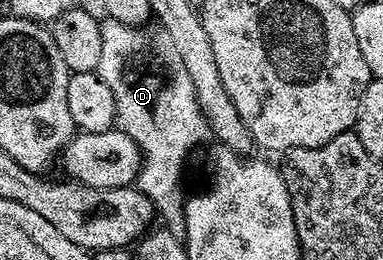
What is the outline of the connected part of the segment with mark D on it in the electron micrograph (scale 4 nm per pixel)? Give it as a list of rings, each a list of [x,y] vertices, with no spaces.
[[[109,18],[100,24],[100,62],[96,69],[99,78],[112,90],[112,98],[116,101],[115,125],[119,132],[128,134],[132,142],[142,151],[143,164],[138,171],[136,187],[138,191],[153,202],[161,223],[172,238],[181,244],[186,243],[186,193],[180,187],[182,172],[188,154],[210,136],[210,124],[196,102],[196,90],[192,86],[192,78],[188,78],[188,70],[184,70],[184,62],[176,46],[172,46],[172,38],[154,26],[135,26]]]

